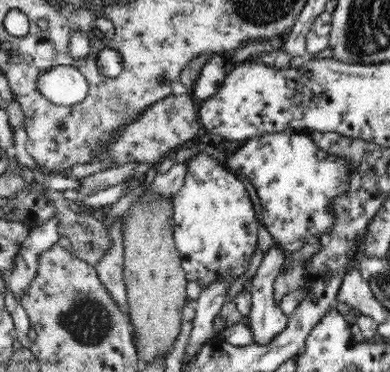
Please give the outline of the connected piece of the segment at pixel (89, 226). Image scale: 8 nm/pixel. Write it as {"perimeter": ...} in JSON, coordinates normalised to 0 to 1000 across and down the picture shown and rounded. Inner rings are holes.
{"perimeter":[[[121,503],[110,522],[141,546],[144,575],[154,589],[149,626],[185,651],[182,680],[244,718],[285,667],[277,616],[259,583],[231,567],[208,575],[185,570],[159,513]]]}

